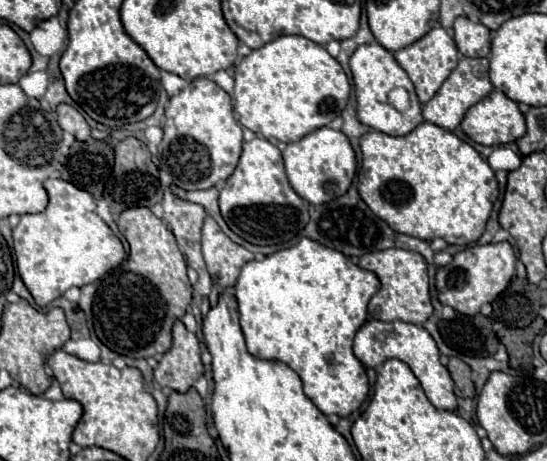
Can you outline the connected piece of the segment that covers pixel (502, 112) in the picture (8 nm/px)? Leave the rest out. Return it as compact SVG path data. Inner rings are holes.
M500 90L474 104L460 126L466 136L484 146L508 144L526 134L524 114L518 104Z

